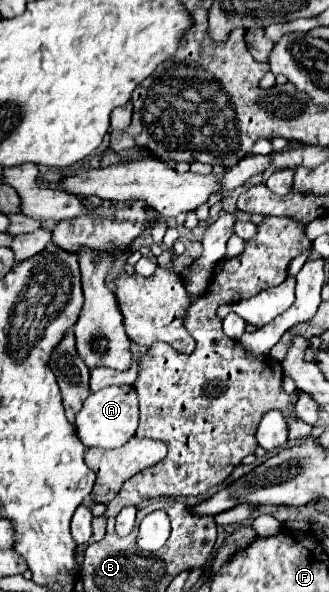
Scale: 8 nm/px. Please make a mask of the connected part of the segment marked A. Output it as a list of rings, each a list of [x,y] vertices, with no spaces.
[[[107,386],[93,392],[75,418],[77,436],[87,448],[119,448],[131,440],[139,426],[139,398],[133,386]]]

